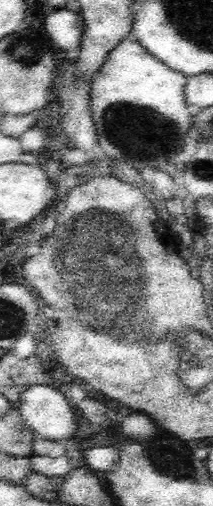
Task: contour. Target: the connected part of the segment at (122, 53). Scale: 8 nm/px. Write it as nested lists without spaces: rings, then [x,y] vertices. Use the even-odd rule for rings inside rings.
[[[132,38],[122,40],[90,84],[90,114],[106,158],[136,170],[164,168],[168,162],[182,158],[182,146],[192,126],[184,100],[186,82],[184,74],[166,68],[142,44]]]

